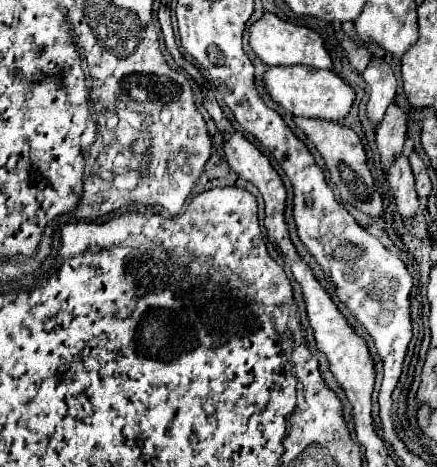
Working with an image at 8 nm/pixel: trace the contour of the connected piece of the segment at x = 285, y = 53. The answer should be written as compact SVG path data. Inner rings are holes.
M264 13L264 17L250 27L250 47L266 65L308 65L314 69L332 69L332 57L316 31L282 21L272 13Z

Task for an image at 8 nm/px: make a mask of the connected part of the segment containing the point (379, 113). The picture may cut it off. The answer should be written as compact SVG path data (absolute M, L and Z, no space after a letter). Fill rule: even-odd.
M374 57L368 67L364 69L362 73L364 81L370 85L370 99L368 99L368 119L378 125L388 109L388 105L394 101L394 95L396 95L396 77L390 69L390 65L384 61L384 59L378 59Z

